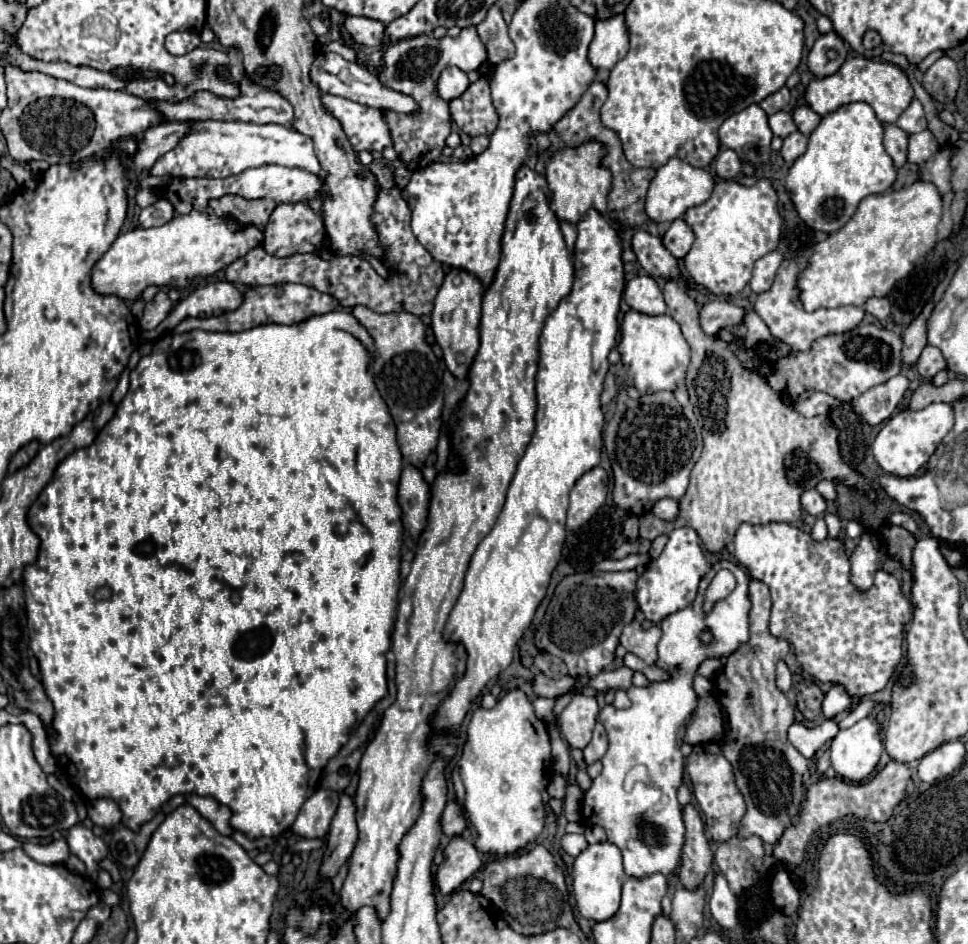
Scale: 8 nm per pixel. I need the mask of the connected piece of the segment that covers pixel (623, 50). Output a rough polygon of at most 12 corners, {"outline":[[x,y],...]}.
{"outline":[[624,14],[596,20],[592,66],[612,70],[628,54]]}

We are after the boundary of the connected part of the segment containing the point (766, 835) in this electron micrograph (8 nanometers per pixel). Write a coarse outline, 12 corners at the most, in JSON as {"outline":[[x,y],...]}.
{"outline":[[752,580],[750,640],[716,694],[720,746],[748,806],[738,838],[776,844],[800,810],[808,760],[776,688],[788,642]]}

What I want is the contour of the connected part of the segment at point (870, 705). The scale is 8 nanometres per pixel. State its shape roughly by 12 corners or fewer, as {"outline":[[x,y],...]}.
{"outline":[[870,698],[842,716],[840,730],[850,728],[854,722],[870,716],[874,702]]}

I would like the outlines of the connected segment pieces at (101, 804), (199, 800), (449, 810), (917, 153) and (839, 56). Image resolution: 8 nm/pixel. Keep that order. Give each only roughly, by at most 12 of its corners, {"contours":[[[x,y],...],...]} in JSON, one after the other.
{"contours":[[[110,798],[92,800],[88,818],[96,826],[114,828],[122,812]],[[188,794],[192,804],[220,834],[234,834],[232,810],[216,802]],[[456,802],[442,812],[442,832],[448,838],[462,836],[466,820]],[[930,130],[908,138],[908,162],[924,164],[940,146]],[[836,32],[814,42],[808,68],[816,78],[838,72],[848,48]]]}

